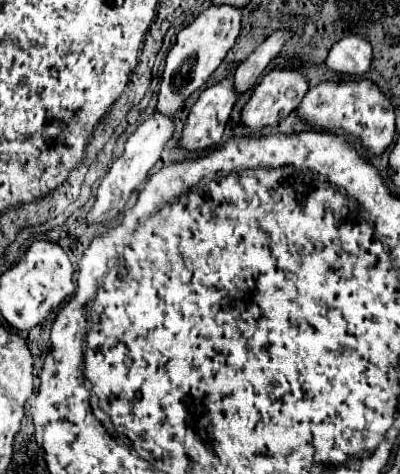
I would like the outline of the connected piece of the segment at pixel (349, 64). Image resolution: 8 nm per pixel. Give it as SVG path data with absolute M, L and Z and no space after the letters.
M345 35L331 47L325 63L329 65L329 69L337 73L359 77L369 71L371 59L373 59L373 49L363 35Z

